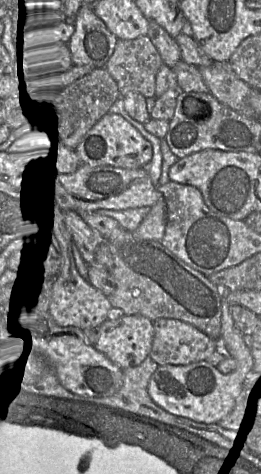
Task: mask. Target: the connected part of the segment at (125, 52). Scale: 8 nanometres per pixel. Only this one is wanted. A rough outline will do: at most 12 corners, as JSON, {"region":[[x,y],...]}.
{"region":[[148,35],[118,39],[104,68],[121,96],[155,97],[164,62]]}

